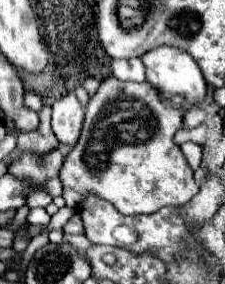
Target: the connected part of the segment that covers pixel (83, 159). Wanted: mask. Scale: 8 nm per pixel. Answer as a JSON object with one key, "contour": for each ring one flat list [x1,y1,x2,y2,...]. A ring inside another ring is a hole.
{"contour":[[113,75,105,77,97,93,89,97,81,137,75,143,75,147,69,151,65,165,61,169,63,197,67,205,77,207,77,203,81,203,85,193,101,195,105,201,113,203,117,211,121,211,123,215,151,213,167,205,177,207,189,203,199,193,199,185,193,177,193,169,189,169,183,151,173,141,175,131,183,127,185,113,181,105,183,105,181,97,171,97,163,101,161,93,147,81,133,83,133,81,119,81]]}

